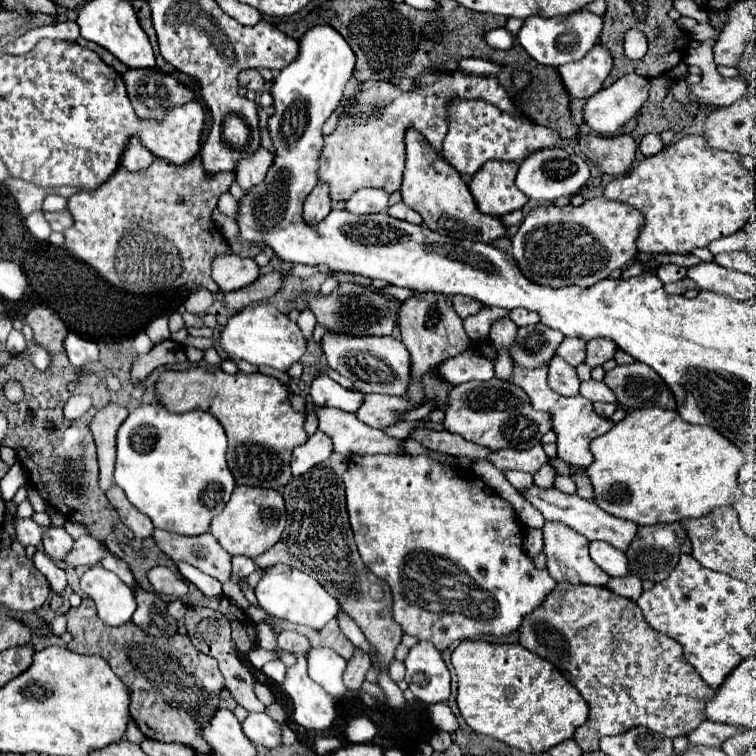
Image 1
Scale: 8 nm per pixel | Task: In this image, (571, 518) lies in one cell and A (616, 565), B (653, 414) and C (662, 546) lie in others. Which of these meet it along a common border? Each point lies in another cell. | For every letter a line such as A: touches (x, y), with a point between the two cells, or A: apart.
A: touches (608, 543)
B: touches (614, 515)
C: touches (632, 538)

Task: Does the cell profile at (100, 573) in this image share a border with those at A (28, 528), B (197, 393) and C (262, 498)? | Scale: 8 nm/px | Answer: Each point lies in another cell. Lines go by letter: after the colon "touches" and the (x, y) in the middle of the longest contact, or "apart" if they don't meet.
A: apart
B: apart
C: apart

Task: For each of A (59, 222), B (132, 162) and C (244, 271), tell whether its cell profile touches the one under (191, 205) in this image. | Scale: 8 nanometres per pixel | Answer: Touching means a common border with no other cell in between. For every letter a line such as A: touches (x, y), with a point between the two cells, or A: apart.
A: touches (73, 220)
B: touches (140, 170)
C: touches (211, 271)

